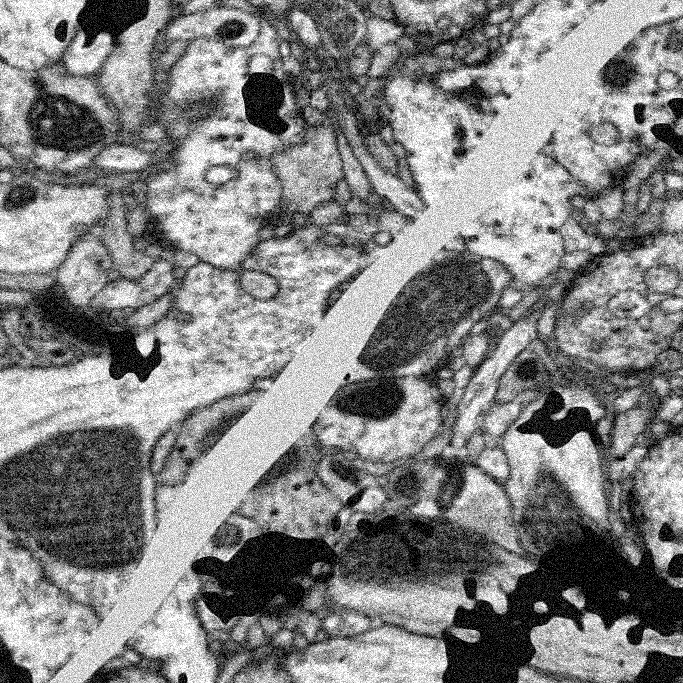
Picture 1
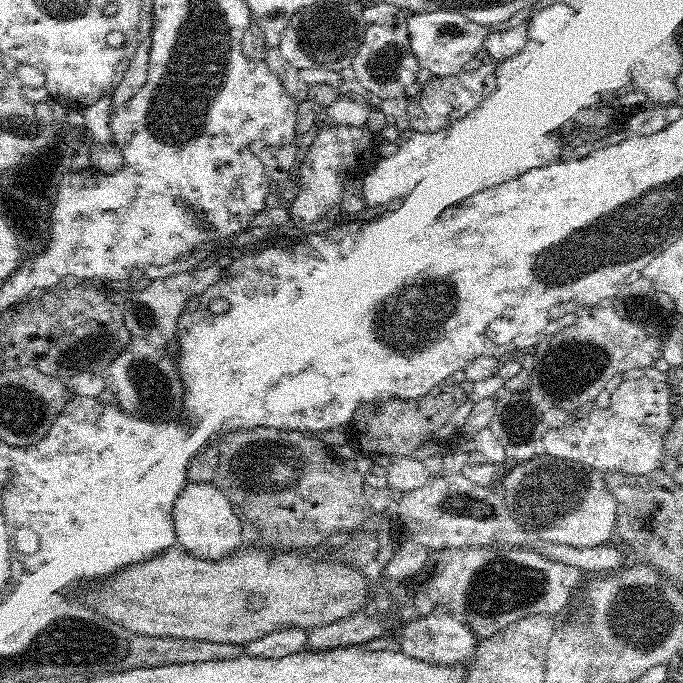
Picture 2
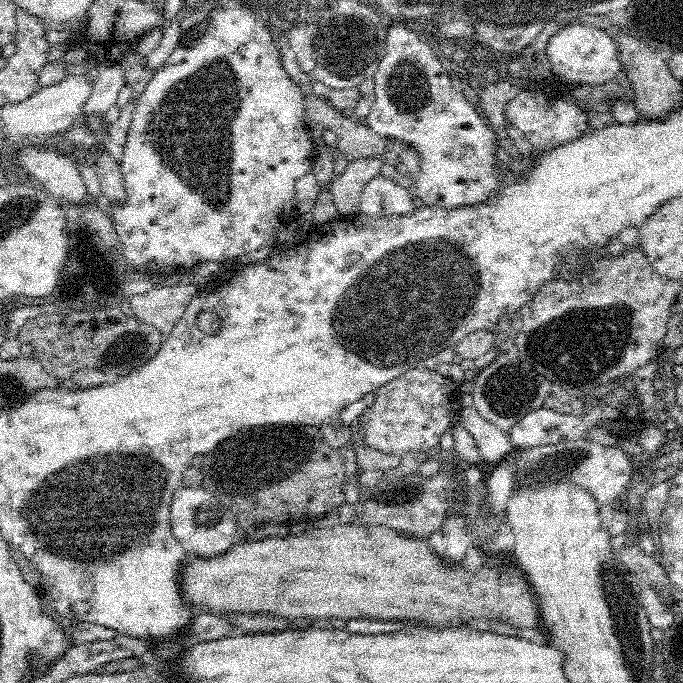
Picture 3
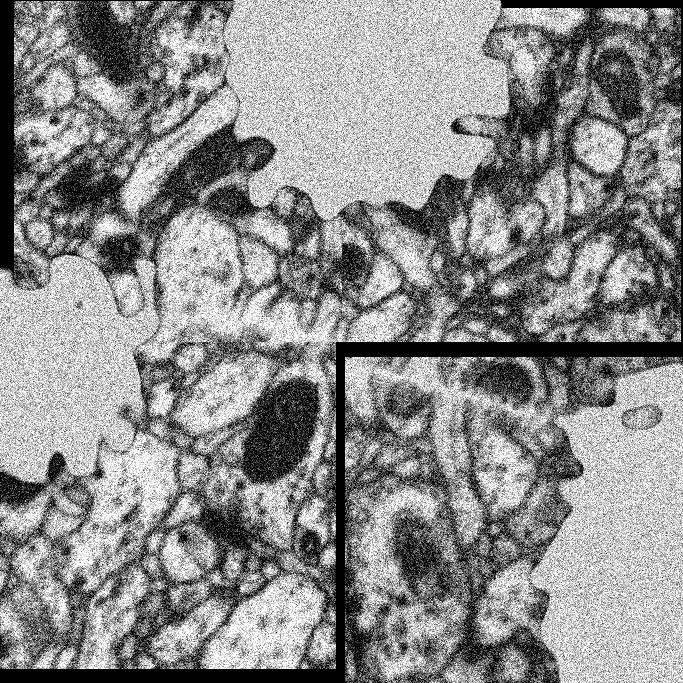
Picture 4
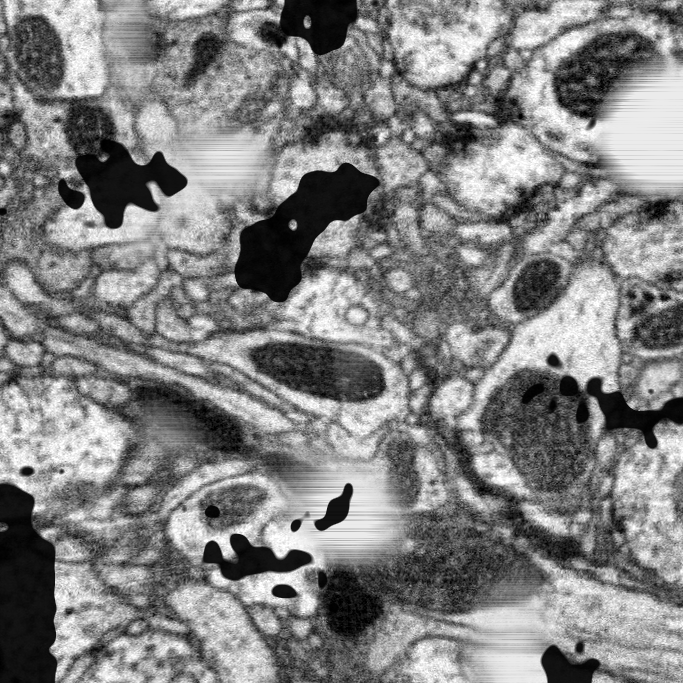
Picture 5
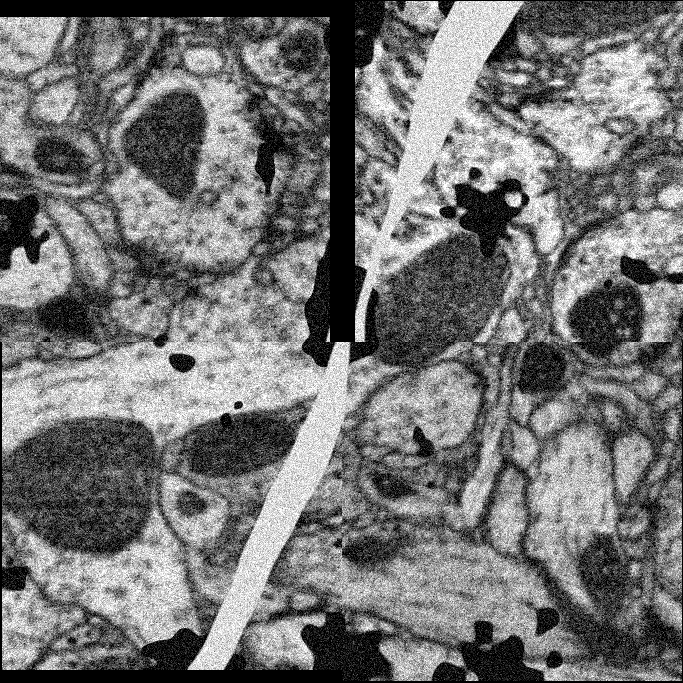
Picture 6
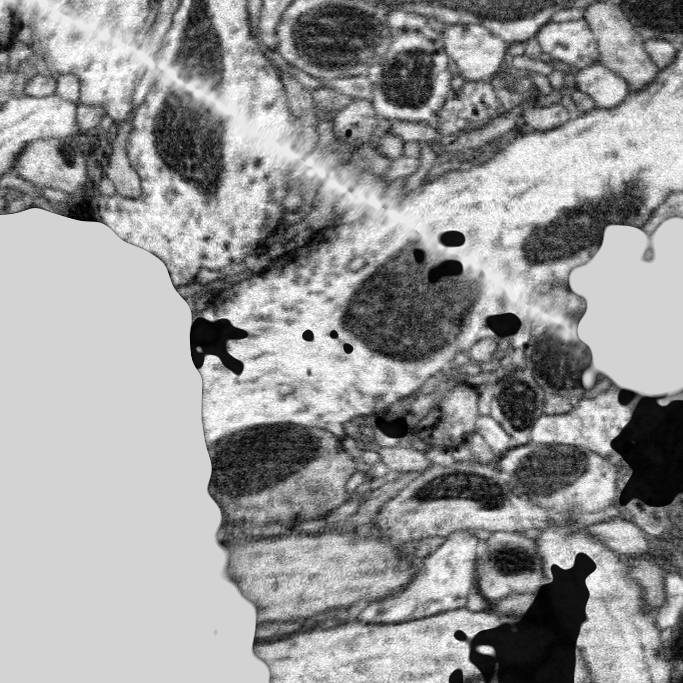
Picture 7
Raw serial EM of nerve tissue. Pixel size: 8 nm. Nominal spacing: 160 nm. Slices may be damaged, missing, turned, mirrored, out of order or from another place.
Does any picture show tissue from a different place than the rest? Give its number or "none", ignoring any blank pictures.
4

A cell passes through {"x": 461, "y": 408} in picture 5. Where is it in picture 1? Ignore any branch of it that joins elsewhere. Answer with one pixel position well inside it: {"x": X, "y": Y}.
{"x": 497, "y": 419}

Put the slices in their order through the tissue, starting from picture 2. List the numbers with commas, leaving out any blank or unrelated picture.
2, 7, 3, 6, 1, 5

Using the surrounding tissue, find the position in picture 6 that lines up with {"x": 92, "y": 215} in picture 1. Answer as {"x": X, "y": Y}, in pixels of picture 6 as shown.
{"x": 102, "y": 239}

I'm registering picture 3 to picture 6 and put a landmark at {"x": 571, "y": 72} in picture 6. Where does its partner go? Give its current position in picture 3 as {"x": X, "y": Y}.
{"x": 533, "y": 53}

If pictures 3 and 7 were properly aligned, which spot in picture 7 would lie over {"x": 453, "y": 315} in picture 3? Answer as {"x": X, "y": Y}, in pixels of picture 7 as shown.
{"x": 465, "y": 309}

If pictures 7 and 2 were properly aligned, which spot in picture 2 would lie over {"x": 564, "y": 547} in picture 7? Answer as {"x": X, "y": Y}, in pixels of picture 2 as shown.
{"x": 569, "y": 576}

